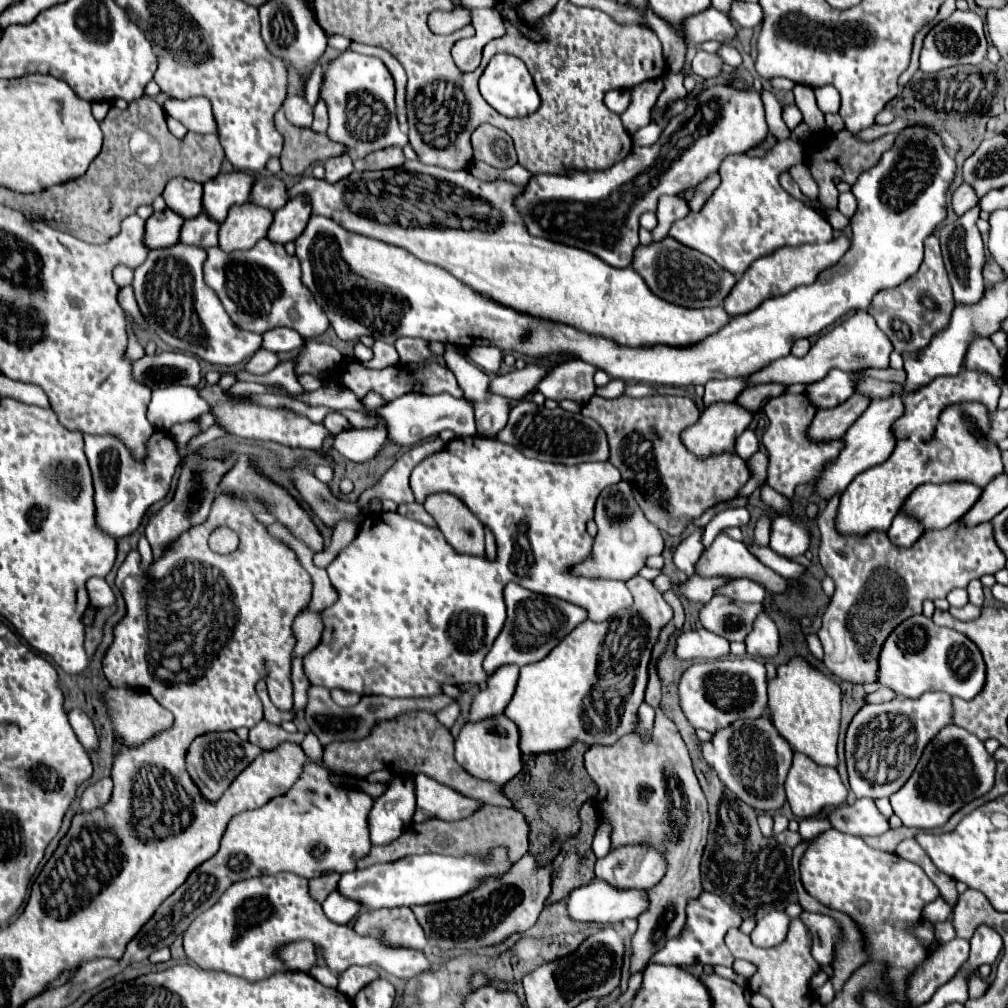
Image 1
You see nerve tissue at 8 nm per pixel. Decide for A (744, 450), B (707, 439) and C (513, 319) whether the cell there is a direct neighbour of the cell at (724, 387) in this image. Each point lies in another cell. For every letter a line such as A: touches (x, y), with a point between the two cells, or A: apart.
A: apart
B: touches (720, 401)
C: touches (726, 377)

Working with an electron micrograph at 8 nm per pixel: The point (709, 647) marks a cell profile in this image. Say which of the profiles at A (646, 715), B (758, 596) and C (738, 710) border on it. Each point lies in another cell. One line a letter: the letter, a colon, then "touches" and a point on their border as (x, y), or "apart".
A: apart
B: apart
C: touches (716, 658)

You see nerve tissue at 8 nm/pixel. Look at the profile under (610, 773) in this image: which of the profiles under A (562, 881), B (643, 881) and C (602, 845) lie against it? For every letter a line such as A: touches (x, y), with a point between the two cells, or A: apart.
A: touches (597, 809)
B: touches (653, 846)
C: touches (610, 830)

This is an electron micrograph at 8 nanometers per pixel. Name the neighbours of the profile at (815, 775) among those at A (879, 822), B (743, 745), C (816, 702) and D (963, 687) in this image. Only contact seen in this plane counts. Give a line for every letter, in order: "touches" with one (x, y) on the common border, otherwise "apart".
A: touches (837, 807)
B: touches (786, 776)
C: touches (814, 760)
D: apart

